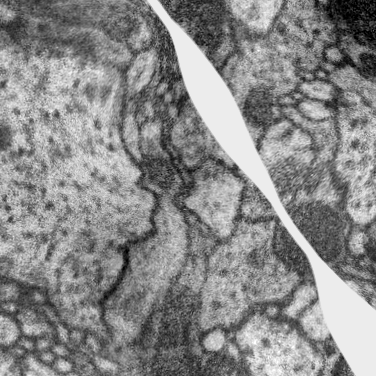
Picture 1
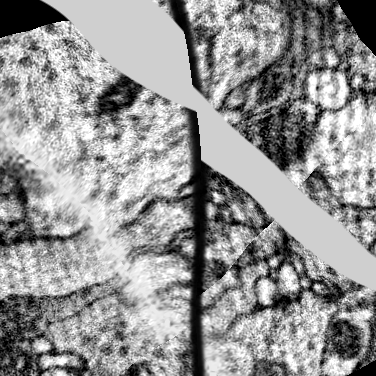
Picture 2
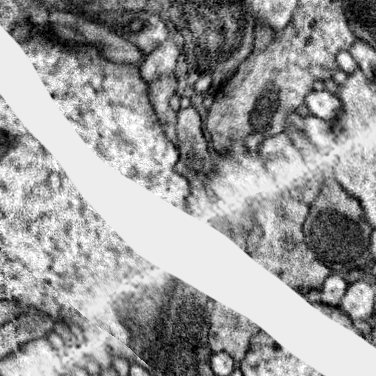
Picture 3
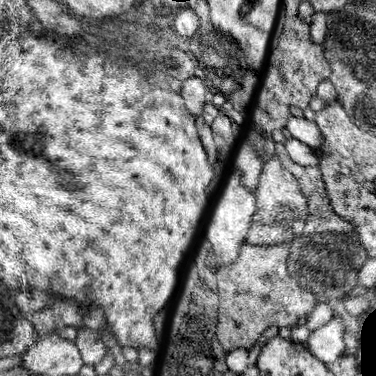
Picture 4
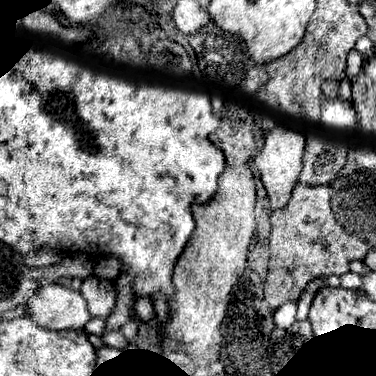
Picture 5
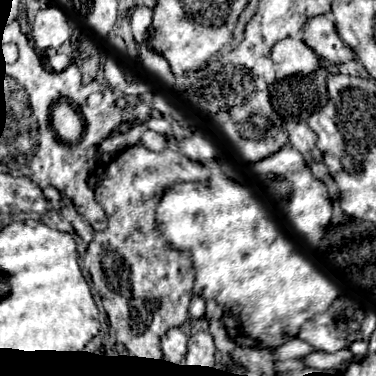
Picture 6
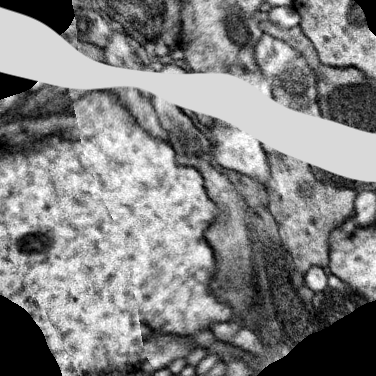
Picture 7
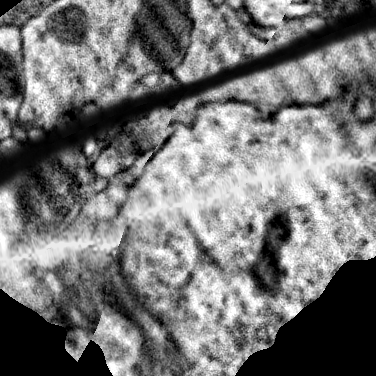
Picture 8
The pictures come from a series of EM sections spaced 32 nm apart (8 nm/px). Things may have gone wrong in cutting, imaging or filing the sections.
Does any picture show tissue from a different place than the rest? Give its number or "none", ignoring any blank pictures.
6

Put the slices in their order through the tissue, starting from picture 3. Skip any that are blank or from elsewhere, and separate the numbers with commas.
3, 7, 1, 4, 5, 8, 2

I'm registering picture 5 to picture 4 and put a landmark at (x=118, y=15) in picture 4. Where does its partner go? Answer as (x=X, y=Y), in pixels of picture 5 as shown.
(x=112, y=6)

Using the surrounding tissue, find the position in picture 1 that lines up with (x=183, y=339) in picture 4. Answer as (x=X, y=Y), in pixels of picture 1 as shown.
(x=160, y=330)

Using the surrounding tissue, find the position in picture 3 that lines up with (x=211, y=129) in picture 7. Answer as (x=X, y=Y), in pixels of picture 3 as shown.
(x=221, y=158)

